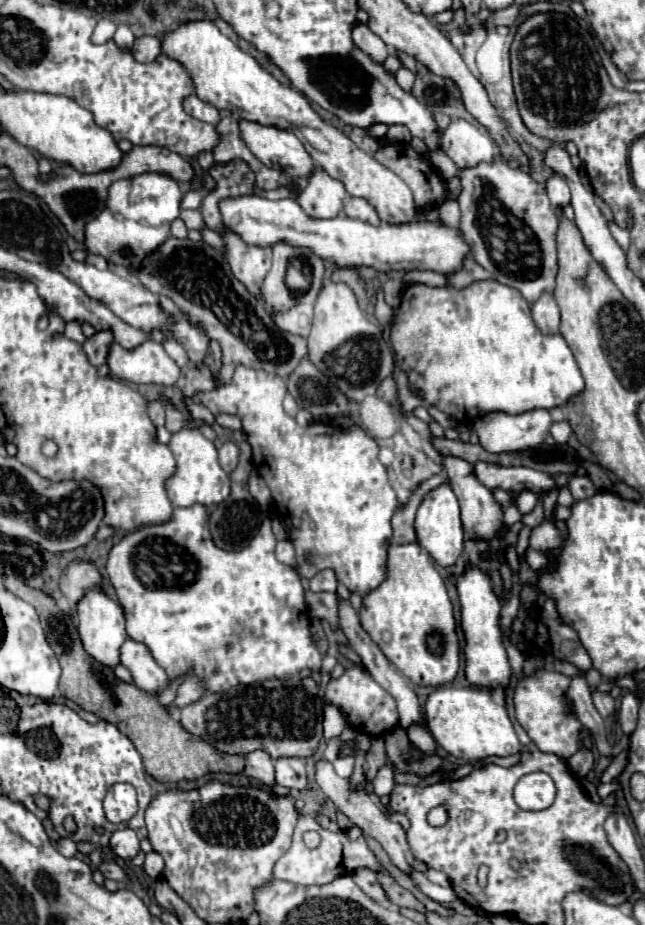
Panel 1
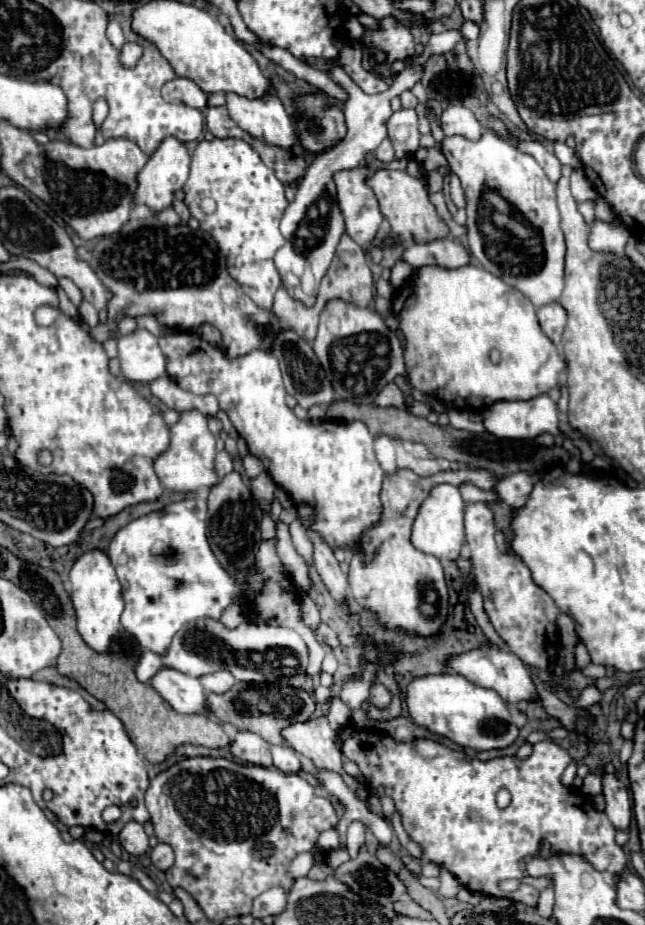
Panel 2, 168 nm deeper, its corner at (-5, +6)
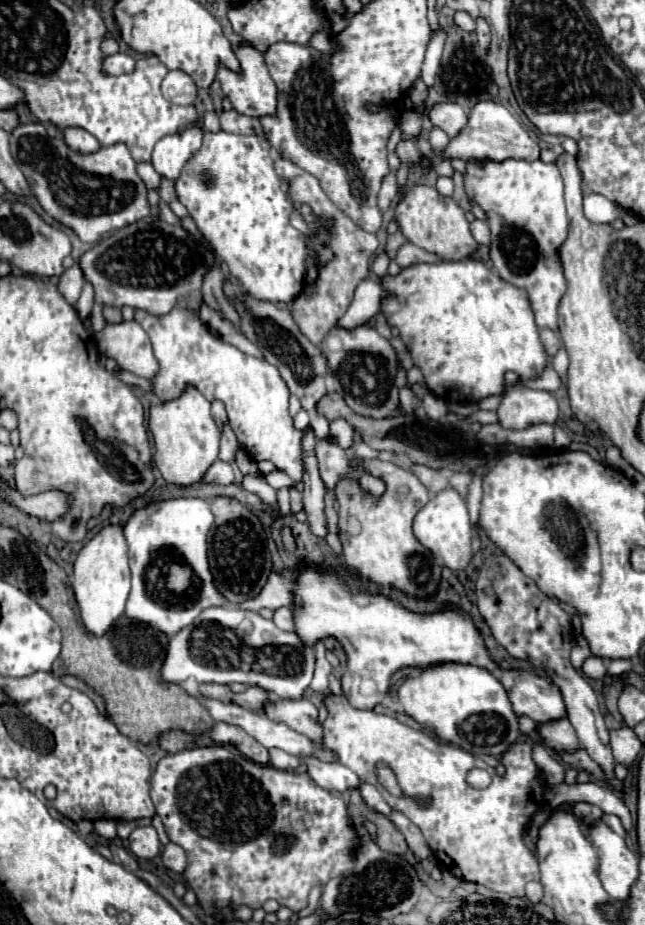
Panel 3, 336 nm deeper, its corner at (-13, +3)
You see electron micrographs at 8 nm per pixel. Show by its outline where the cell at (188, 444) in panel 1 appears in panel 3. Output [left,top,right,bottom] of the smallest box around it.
[149,387,221,485]

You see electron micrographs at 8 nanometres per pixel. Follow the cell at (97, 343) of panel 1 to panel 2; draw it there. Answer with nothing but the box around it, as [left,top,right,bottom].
[89,216,283,360]

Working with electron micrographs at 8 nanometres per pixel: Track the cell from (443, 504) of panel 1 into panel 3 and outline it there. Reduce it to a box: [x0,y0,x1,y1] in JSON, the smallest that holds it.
[413,489,471,569]

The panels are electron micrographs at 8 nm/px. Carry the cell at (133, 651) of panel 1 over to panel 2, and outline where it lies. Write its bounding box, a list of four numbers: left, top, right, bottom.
[149,668,205,712]

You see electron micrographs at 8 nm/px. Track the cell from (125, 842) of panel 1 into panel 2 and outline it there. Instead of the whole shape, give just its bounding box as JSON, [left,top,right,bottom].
[119,822,149,856]

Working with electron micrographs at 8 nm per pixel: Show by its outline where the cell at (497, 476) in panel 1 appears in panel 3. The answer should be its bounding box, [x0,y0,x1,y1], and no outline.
[335,459,441,595]

